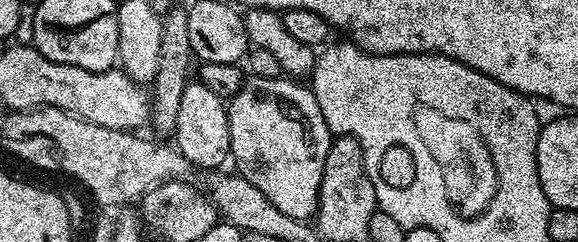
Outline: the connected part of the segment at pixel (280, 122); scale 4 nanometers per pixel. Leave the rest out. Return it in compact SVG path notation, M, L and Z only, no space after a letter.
M289 76L272 80L251 77L243 81L239 90L229 99L226 115L230 129L230 158L238 165L235 166L237 173L260 188L260 192L264 192L264 196L268 196L268 200L272 200L272 204L284 212L284 216L313 219L318 213L320 180L332 135L309 85Z

